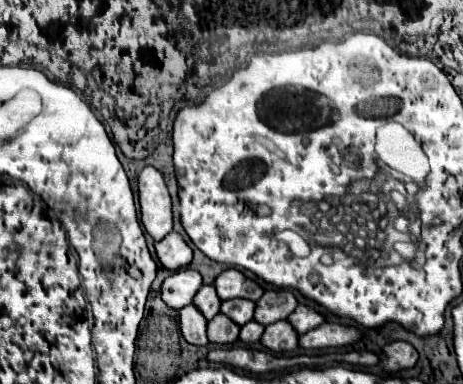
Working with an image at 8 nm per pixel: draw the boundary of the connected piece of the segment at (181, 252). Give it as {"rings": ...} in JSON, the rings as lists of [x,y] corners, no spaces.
{"rings":[[[167,233],[161,241],[157,241],[155,253],[157,253],[159,263],[167,271],[179,271],[179,269],[187,267],[189,261],[193,259],[191,247],[183,241],[183,237],[179,233]]]}

